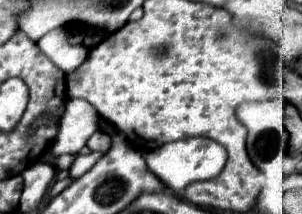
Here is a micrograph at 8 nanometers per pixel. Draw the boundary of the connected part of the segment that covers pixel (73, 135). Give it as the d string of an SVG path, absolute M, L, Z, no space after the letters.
M68 100L66 102L66 114L60 122L60 134L48 148L46 160L56 160L62 154L78 154L94 130L98 130L96 122L100 120L100 114L96 112L90 102L84 100Z

